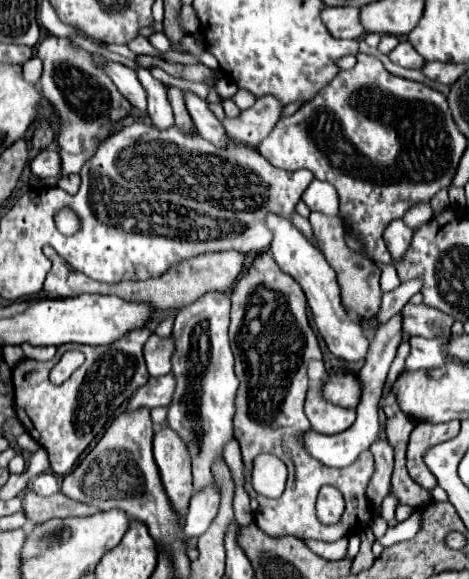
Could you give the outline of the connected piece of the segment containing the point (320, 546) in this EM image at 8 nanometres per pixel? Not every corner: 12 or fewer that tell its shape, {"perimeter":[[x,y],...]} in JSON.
{"perimeter":[[347,538],[337,542],[305,540],[325,560],[347,554]]}

